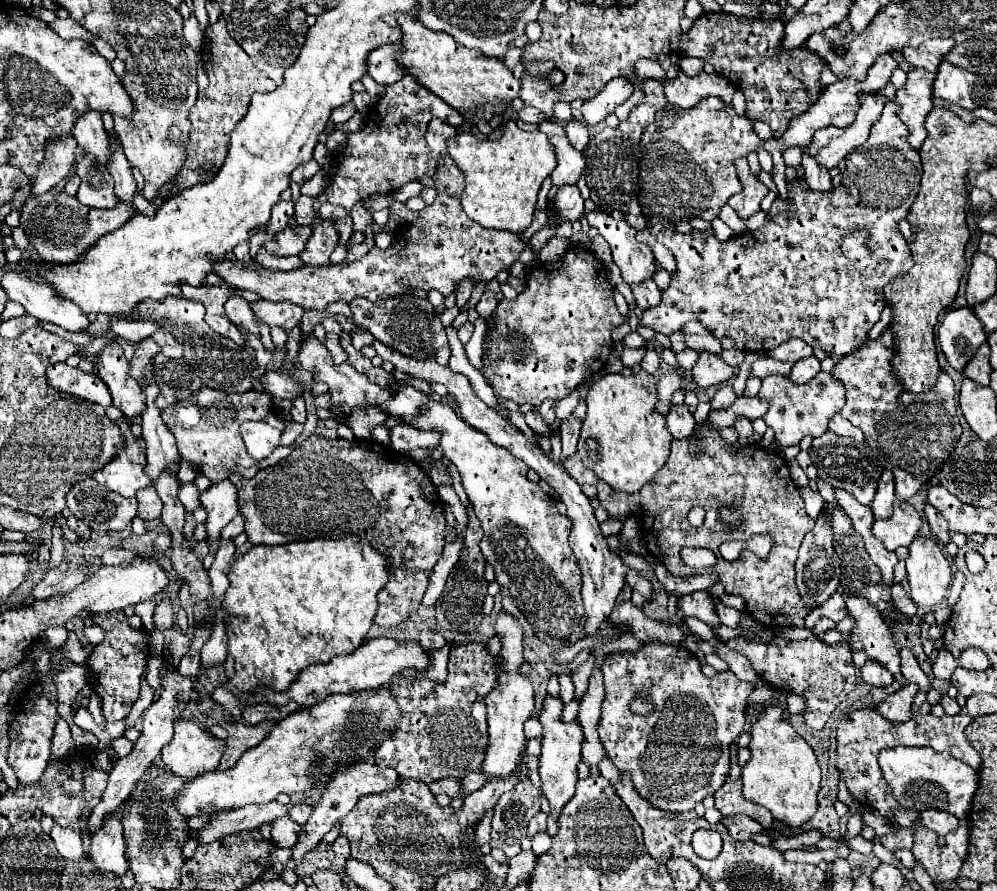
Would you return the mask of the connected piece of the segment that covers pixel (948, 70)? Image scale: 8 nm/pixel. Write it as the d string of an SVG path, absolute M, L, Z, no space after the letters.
M942 62L934 80L934 96L972 112L978 108L978 104L974 104L972 98L972 92L974 88L978 88L978 84L980 80L972 72Z

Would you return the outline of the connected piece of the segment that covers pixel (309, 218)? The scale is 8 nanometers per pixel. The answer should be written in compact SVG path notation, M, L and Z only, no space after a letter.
M300 196L296 210L294 210L294 218L296 218L296 226L312 226L316 222L314 216L314 198L310 196Z

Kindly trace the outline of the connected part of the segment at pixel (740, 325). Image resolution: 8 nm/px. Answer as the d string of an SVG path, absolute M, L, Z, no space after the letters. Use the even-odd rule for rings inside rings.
M886 102L866 144L854 148L854 152L846 156L846 170L832 180L832 192L812 192L806 182L798 180L790 184L788 196L796 210L788 214L788 226L778 226L770 220L762 228L734 236L728 242L718 242L710 230L696 230L692 234L680 234L676 230L660 232L656 240L674 254L678 264L668 290L662 292L660 306L646 310L640 324L644 322L644 326L670 336L687 322L698 320L706 324L716 338L734 338L736 348L744 352L768 352L792 338L802 338L812 348L822 348L836 356L856 352L866 342L868 332L880 320L886 306L882 288L896 276L906 274L914 264L912 252L898 228L898 222L906 218L908 208L916 200L922 176L920 154L906 144L908 134L906 124L898 118L898 104ZM854 226L870 232L870 246L874 252L870 258L850 260L842 254L840 240Z

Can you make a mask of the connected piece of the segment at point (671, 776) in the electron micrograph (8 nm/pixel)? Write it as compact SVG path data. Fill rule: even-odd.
M646 644L638 652L608 656L602 666L602 676L606 700L602 702L598 734L614 766L620 772L630 772L638 794L666 812L688 812L694 810L694 806L706 796L714 796L728 776L728 748L742 734L744 710L754 684L738 680L730 670L720 672L714 678L706 678L700 670L700 662L690 650L664 644ZM638 696L650 700L654 706L650 714L634 714L630 710L630 702Z

